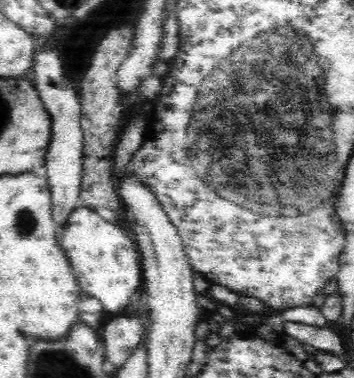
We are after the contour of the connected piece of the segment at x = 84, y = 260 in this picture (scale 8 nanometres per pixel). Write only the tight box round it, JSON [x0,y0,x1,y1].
[58,208,143,313]

